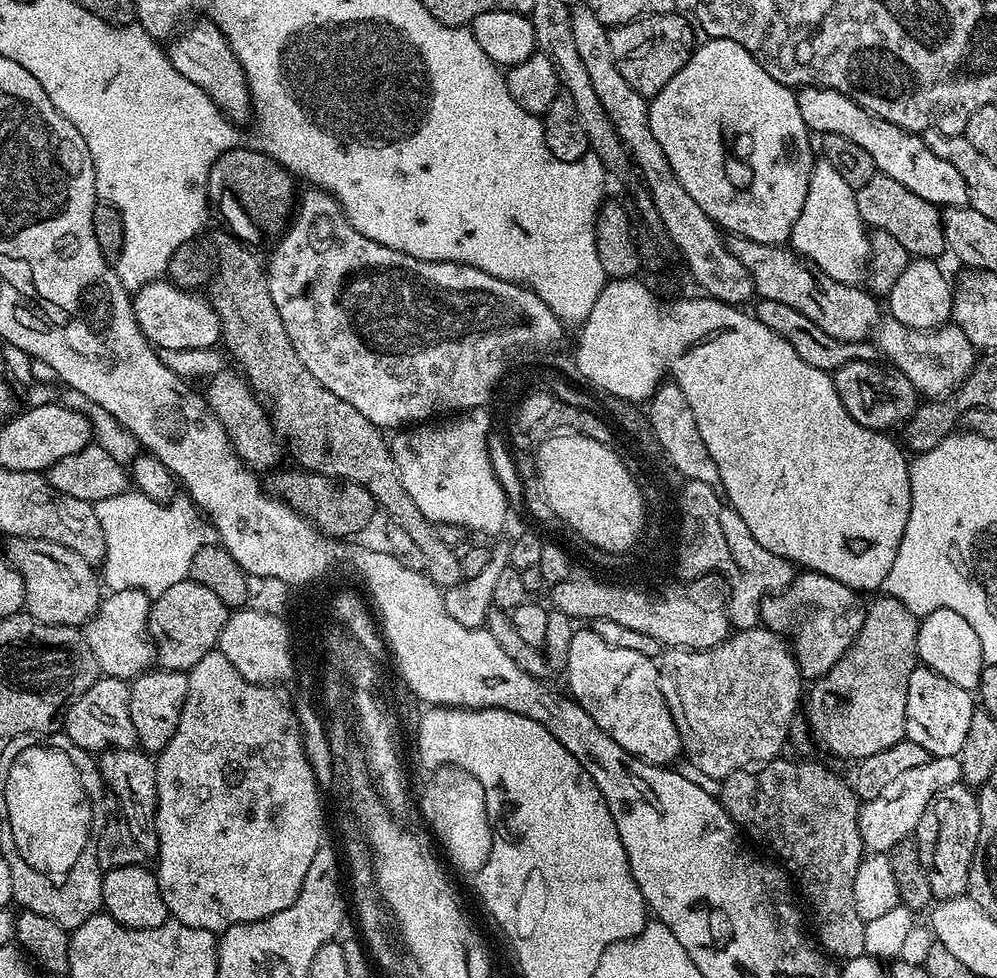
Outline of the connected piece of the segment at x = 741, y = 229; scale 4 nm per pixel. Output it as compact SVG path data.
M728 50L732 52L700 52L693 51L691 58L662 86L662 90L657 96L651 97L648 105L648 117L650 118L650 130L654 130L654 138L658 138L658 146L662 146L662 151L666 153L666 158L673 168L674 174L678 174L678 182L682 182L682 187L686 189L686 194L698 202L699 208L716 223L717 228L725 233L750 238L759 244L783 245L791 237L792 227L798 222L798 216L802 214L802 208L806 202L806 190L810 182L810 174L814 163L814 144L810 139L810 133L806 122L802 122L802 113L798 111L796 92L788 88L782 82L774 82L762 66L753 56L743 50Z

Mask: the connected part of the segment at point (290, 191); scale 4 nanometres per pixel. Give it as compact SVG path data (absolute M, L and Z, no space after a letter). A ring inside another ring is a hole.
M243 146L231 148L215 160L208 179L208 196L211 203L220 207L220 216L228 223L227 231L241 242L249 242L248 240L254 239L259 232L272 234L287 229L289 217L293 215L294 205L298 200L296 189L294 190L296 182L289 170L265 151L258 150Z

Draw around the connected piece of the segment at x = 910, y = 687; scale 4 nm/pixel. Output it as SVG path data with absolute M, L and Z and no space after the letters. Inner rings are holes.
M916 667L906 686L905 737L918 742L918 746L922 746L922 750L926 750L929 757L959 756L962 742L966 742L966 733L970 730L970 718L974 711L972 700L974 704L971 691L950 682L950 679L944 678L934 669Z

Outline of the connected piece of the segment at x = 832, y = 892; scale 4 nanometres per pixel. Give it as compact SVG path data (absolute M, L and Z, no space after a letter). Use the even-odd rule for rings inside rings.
M784 759L767 761L755 770L730 773L722 781L718 799L736 823L737 829L749 841L757 840L770 851L777 852L781 861L788 860L787 871L796 875L800 892L812 911L812 920L816 923L815 939L819 947L829 957L847 962L864 955L866 946L866 921L858 918L858 910L854 907L854 874L858 874L860 861L866 855L860 833L861 801L854 795L851 783L845 777L843 780L835 776L826 765L815 764L812 760Z

